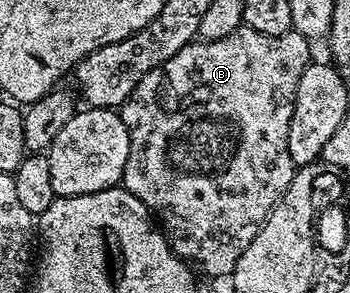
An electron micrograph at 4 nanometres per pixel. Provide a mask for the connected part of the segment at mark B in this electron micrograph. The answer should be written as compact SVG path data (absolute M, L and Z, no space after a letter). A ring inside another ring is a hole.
M243 26L237 28L232 34L228 34L228 38L199 39L197 42L191 42L188 46L184 46L184 50L172 54L168 62L148 70L148 74L140 78L136 90L132 90L132 94L120 109L130 143L128 162L124 166L124 174L120 181L121 187L136 198L140 198L142 205L150 209L151 213L157 217L164 229L166 239L170 242L171 250L191 265L202 264L203 270L210 276L229 277L233 273L240 254L244 254L252 238L256 238L260 226L266 221L268 214L284 194L284 190L288 190L294 177L296 165L288 154L288 126L292 122L294 95L296 86L300 86L300 74L304 74L306 65L312 60L310 44L302 36L305 35L298 30L291 30L279 36L269 36Z

